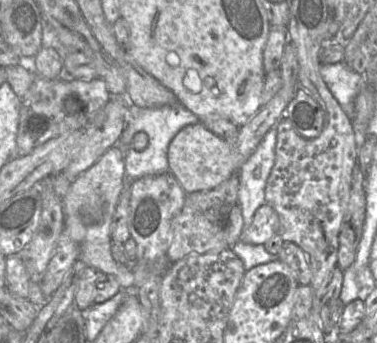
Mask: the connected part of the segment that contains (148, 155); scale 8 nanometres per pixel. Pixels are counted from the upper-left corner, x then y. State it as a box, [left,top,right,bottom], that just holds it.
[118,104,200,181]

